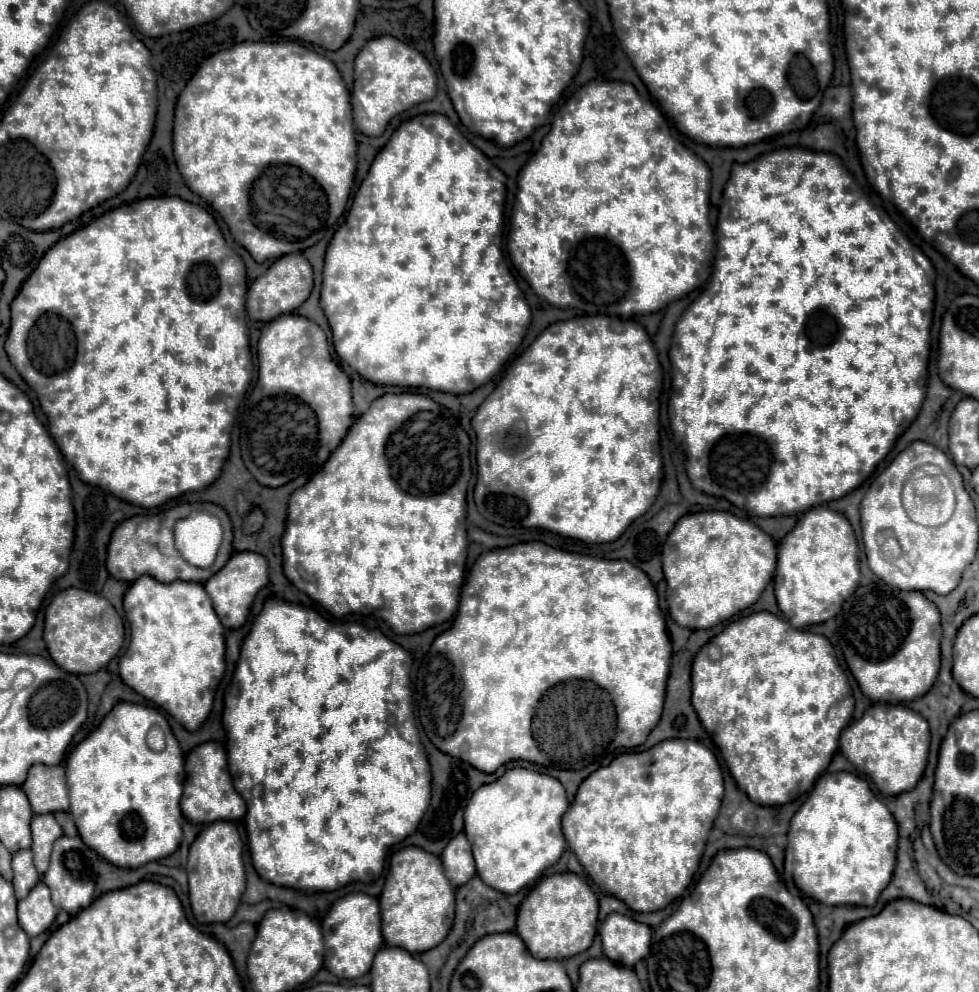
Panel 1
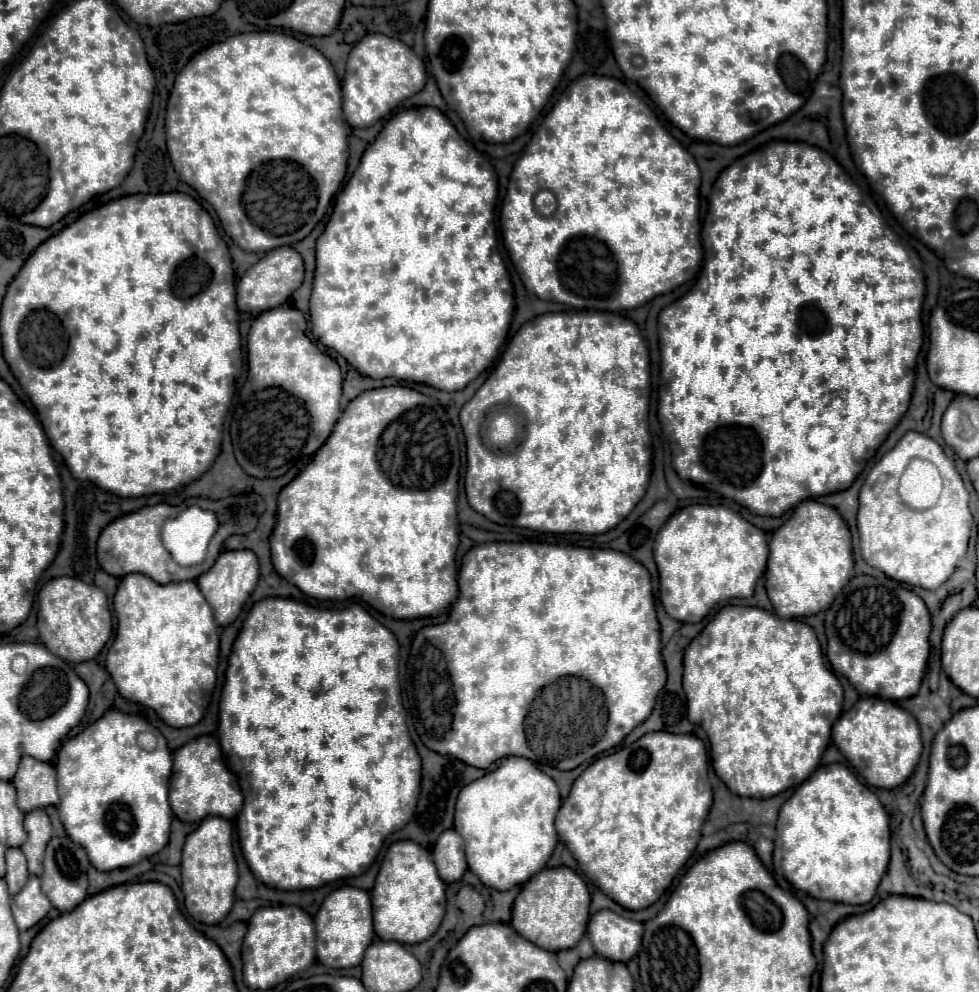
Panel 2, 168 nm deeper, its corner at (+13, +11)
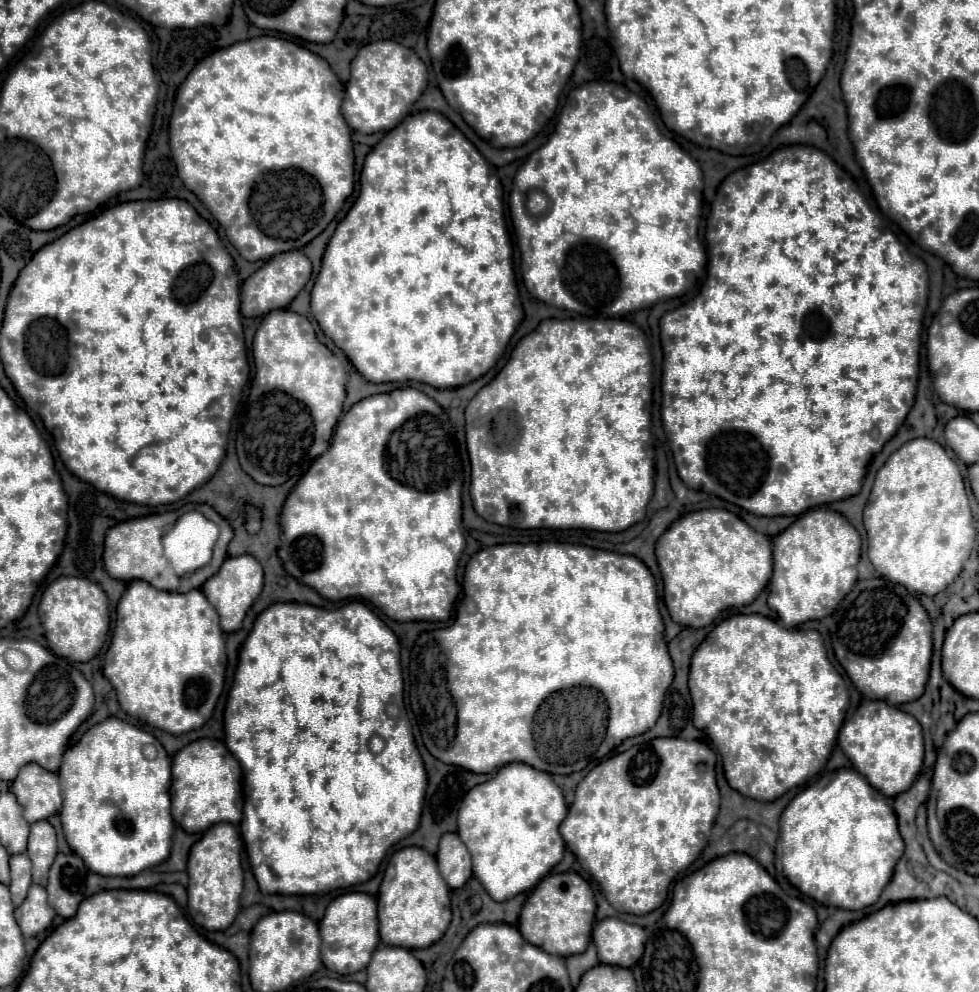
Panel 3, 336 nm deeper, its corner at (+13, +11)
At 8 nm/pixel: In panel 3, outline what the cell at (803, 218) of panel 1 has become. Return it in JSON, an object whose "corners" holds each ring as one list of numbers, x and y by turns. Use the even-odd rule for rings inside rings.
{"corners":[[794,144,794,146,782,146,776,152,772,152,768,158,763,161,738,168,736,172,732,172,716,190,716,198,712,202,712,210,706,222,706,250,708,250,708,276,706,282,700,290,700,294,676,308,670,310,662,316,660,320,660,340,662,340,662,350,664,350,664,372,662,372,662,424,664,424,664,432,668,434,670,440,670,448,672,448,672,456,674,456,674,464,678,470,678,476,682,478,682,482,688,488,694,490,704,490,710,494,716,494,744,510,748,510,750,514,756,516,798,516,810,508,816,506,824,506,836,500,844,500,850,498,854,494,860,492,862,486,862,478,866,474,866,466,872,460,874,454,878,454,882,450,882,446,896,434,898,426,904,422,908,410,914,404,914,394,916,394,916,382,918,382,918,352,920,352,920,330,922,330,922,314,926,308,926,300,928,300,928,272,926,272,926,264,920,258,912,258,908,254,908,250,898,242,898,238,894,236,894,232,884,224,884,220,872,210,868,204,869,201,858,192,852,176,840,168,828,154,824,154,822,150,814,148,814,146,804,146,804,144]]}

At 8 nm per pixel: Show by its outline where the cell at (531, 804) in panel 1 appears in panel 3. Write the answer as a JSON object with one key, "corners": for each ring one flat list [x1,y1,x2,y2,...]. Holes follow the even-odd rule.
{"corners":[[522,762,502,766,492,780,466,794,458,812,458,836,472,856,474,876,494,900,532,890,562,860,564,840,558,826,566,810,562,790,550,774]]}

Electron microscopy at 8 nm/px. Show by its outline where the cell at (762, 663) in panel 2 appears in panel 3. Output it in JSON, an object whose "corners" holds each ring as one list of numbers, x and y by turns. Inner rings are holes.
{"corners":[[734,614,726,620,722,620,708,634,708,638,692,654,688,688,690,688,692,702,694,702,694,726,704,730,708,734,708,738,712,740,712,744,716,746,716,750,720,752,722,766,724,766,724,778,742,796,748,796,748,798,754,798,754,800,776,800,784,792,788,792,790,788,802,786,812,776,816,776,824,768,824,764,826,764,826,760,828,760,828,756,830,756,830,752,836,744,836,736,838,736,838,730,844,722,844,714,846,714,846,708,848,708,848,692,846,692,844,678,830,664,826,650,824,650,824,644,822,644,822,636,816,630,785,628,777,621,766,618,766,616,760,616,760,614]]}

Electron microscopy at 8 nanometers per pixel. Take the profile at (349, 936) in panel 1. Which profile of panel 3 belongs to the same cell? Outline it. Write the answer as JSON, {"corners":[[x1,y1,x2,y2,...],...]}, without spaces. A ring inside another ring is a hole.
{"corners":[[348,892,336,896,320,922,322,938,322,962,328,970,340,974,352,974,364,970,370,962,370,954,378,946,378,918,376,918,376,898,364,892]]}

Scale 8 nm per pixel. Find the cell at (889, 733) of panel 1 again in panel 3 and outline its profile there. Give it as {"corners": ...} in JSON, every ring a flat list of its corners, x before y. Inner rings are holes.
{"corners":[[866,700,858,706,850,720,844,722,838,734,838,744,854,764,854,768,882,794,896,796,912,786,916,780,922,758,924,758,924,738,918,720,886,702]]}

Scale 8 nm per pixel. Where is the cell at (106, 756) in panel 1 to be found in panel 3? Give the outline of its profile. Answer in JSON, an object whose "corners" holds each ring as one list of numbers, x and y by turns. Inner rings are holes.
{"corners":[[110,716,104,722,92,726,78,744,64,752,58,778,64,798,64,806,60,810,64,836,70,848,86,862,88,870,102,876,134,876,168,858,174,832,168,794,170,758,162,744,150,732],[144,744,154,744,158,748,158,756,154,760,144,758]]}

